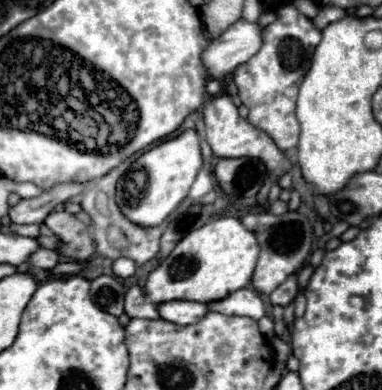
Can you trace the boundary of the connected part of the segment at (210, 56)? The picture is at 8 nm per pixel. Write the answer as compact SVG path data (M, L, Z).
M240 18L222 36L212 40L202 54L210 78L224 78L252 58L262 46L262 30L264 28L258 22L246 22Z

